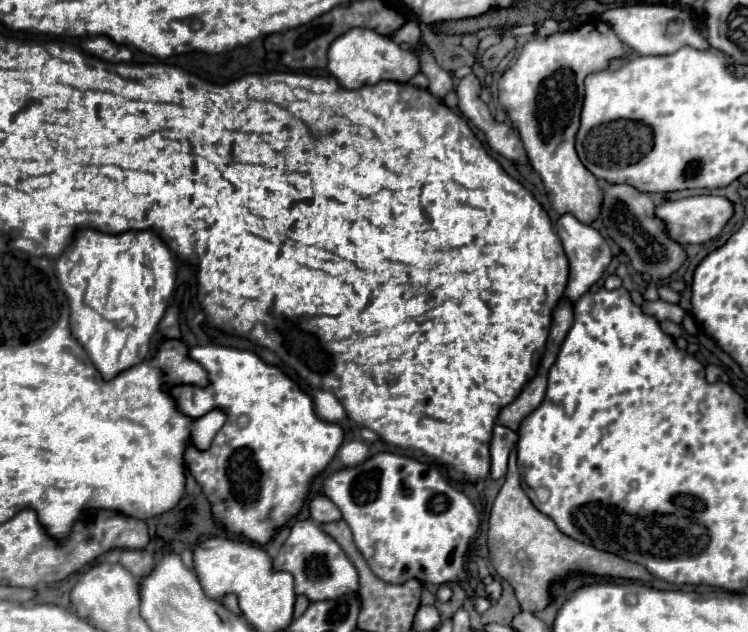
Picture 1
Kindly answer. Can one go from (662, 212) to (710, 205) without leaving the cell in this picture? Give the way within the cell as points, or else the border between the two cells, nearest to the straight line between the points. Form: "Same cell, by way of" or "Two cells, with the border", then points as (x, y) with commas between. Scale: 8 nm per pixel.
Same cell, by way of (686, 205)

